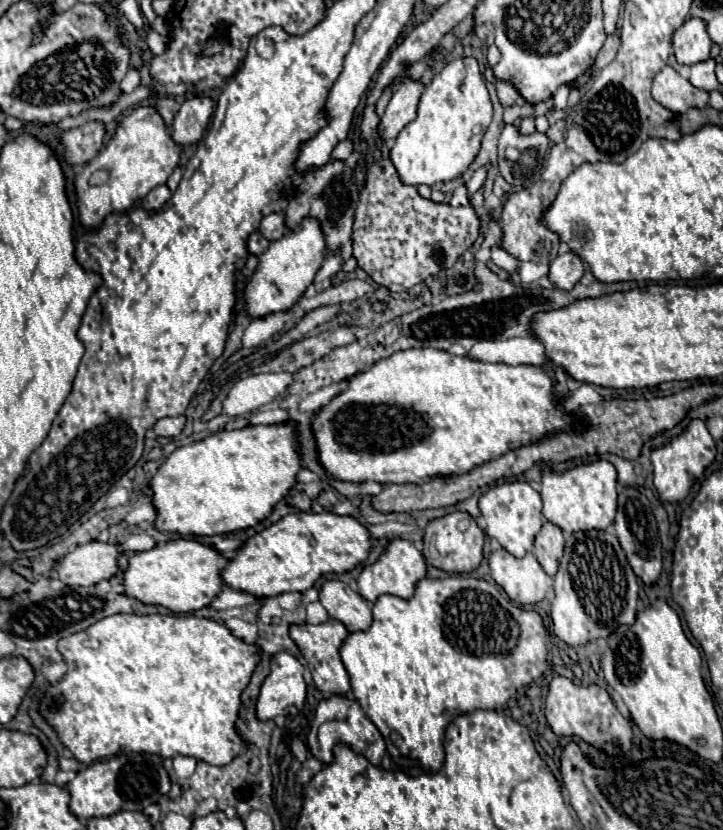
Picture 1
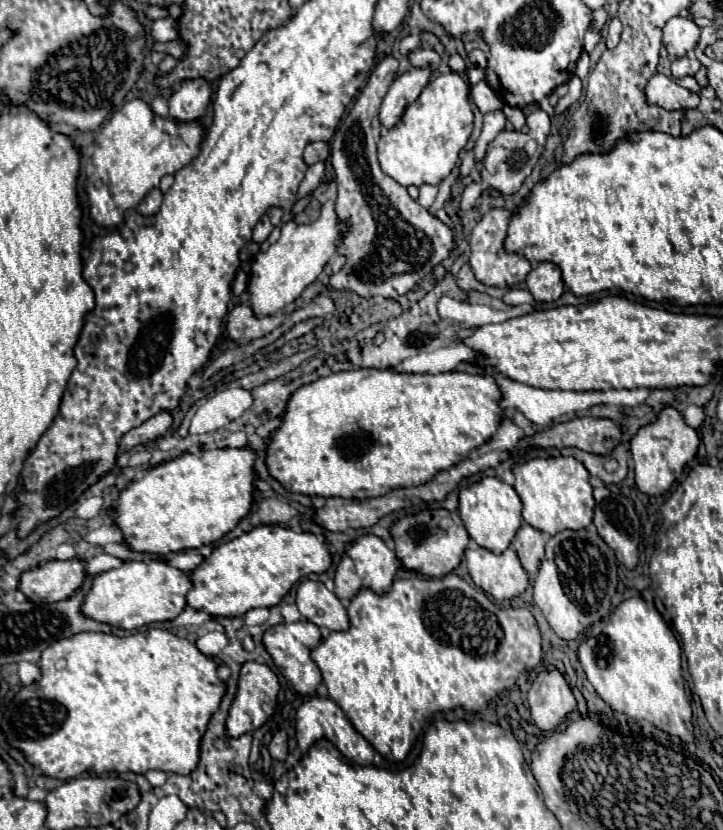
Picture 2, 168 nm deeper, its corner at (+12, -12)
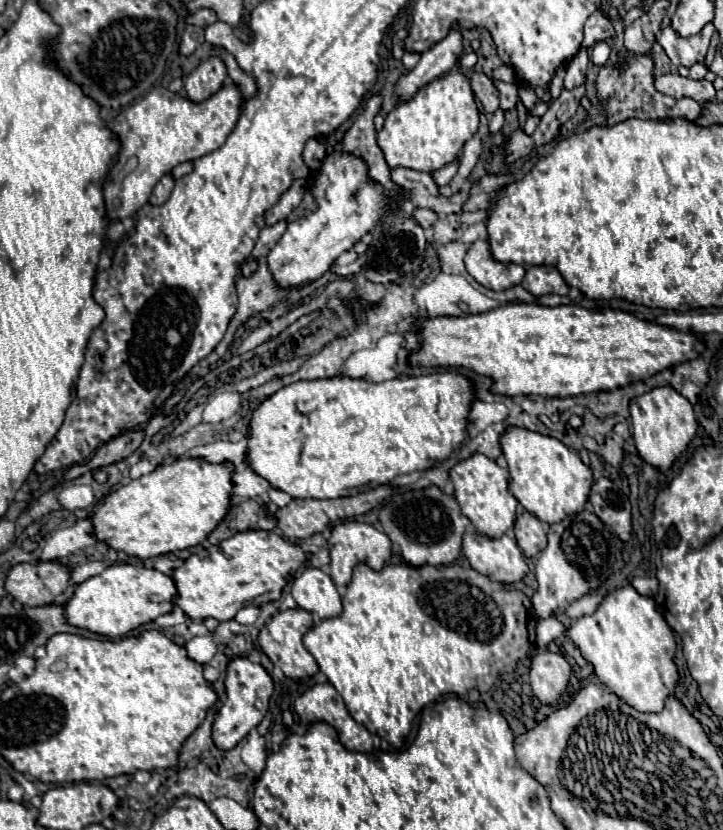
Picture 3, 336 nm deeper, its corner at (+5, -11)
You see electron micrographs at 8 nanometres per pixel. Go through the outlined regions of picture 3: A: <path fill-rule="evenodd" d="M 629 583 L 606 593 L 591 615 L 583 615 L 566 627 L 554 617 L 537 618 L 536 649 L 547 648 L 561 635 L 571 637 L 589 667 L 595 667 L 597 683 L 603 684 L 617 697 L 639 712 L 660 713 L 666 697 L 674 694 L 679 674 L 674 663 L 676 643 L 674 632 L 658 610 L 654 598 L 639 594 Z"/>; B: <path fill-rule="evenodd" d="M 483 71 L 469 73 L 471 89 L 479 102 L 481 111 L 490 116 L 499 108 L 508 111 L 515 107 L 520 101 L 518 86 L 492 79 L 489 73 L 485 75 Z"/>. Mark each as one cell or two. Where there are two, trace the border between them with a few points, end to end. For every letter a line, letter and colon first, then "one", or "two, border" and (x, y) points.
A: one
B: two, border (492, 79), (492, 84), (498, 93), (500, 107)

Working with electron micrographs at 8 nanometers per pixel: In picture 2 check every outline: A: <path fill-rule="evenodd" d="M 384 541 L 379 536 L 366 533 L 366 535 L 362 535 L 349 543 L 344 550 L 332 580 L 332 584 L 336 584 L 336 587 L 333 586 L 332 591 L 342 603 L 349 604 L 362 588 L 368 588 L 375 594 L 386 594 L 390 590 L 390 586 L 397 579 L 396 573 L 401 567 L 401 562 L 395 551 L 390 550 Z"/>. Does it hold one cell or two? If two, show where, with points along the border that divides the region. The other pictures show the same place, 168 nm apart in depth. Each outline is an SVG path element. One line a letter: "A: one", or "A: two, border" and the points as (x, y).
A: one

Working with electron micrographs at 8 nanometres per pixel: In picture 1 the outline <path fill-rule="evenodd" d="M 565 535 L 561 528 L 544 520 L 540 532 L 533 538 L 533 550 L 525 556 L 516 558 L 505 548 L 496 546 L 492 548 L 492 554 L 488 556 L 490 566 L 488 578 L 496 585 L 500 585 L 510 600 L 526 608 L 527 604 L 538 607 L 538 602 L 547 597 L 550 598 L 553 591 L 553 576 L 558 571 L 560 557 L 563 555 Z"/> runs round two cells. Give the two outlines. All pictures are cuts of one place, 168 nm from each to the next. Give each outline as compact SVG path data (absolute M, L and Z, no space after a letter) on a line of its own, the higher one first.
M544 520L540 532L536 534L536 538L533 538L531 551L542 565L544 572L550 577L555 576L558 571L564 545L565 535L561 528L549 520Z
M496 546L488 556L488 578L500 585L510 600L526 608L527 604L538 607L538 602L550 598L553 577L548 576L534 553L516 558L505 548Z

